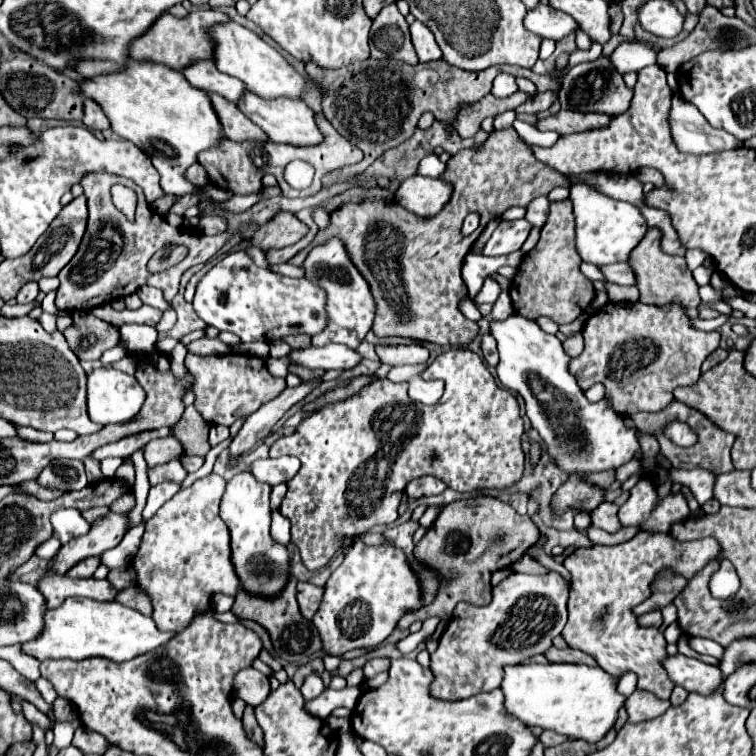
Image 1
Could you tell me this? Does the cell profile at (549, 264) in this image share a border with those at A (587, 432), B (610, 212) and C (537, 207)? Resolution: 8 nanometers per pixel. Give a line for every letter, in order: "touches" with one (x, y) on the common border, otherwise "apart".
A: touches (524, 316)
B: touches (575, 230)
C: touches (547, 216)

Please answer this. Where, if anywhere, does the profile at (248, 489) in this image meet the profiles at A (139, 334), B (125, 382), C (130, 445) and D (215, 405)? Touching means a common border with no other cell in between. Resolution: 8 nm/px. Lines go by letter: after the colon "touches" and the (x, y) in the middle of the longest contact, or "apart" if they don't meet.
A: apart
B: apart
C: apart
D: apart

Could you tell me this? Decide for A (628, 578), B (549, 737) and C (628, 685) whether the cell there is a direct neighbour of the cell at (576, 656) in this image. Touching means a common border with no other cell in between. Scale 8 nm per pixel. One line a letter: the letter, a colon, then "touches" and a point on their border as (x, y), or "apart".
A: touches (584, 652)
B: apart
C: apart

